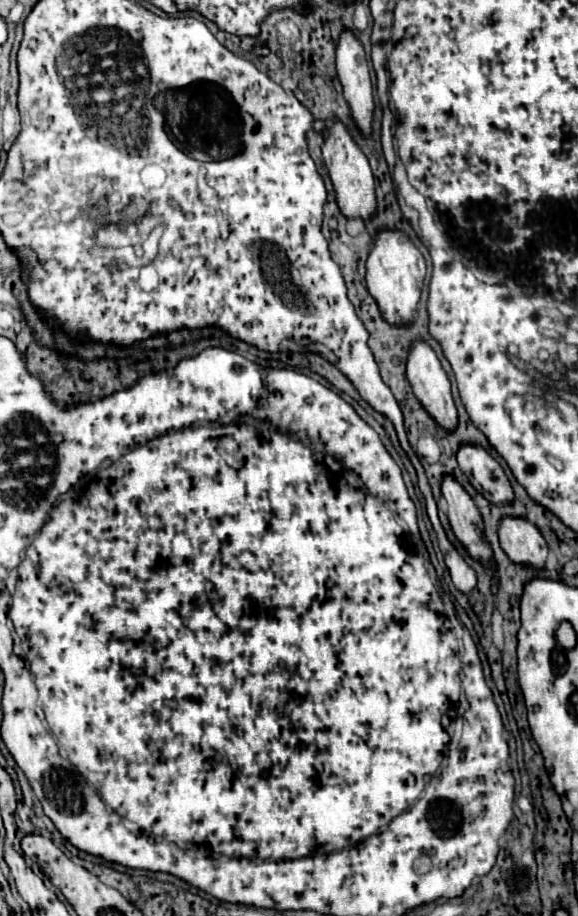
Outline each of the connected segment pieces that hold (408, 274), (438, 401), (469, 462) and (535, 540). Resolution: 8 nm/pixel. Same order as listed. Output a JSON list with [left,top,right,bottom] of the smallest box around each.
[[367,230,425,326],[407,340,459,432],[457,446,513,504],[499,518,547,570]]

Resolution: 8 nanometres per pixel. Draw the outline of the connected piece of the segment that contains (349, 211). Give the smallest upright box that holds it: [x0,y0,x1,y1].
[323,120,377,220]

